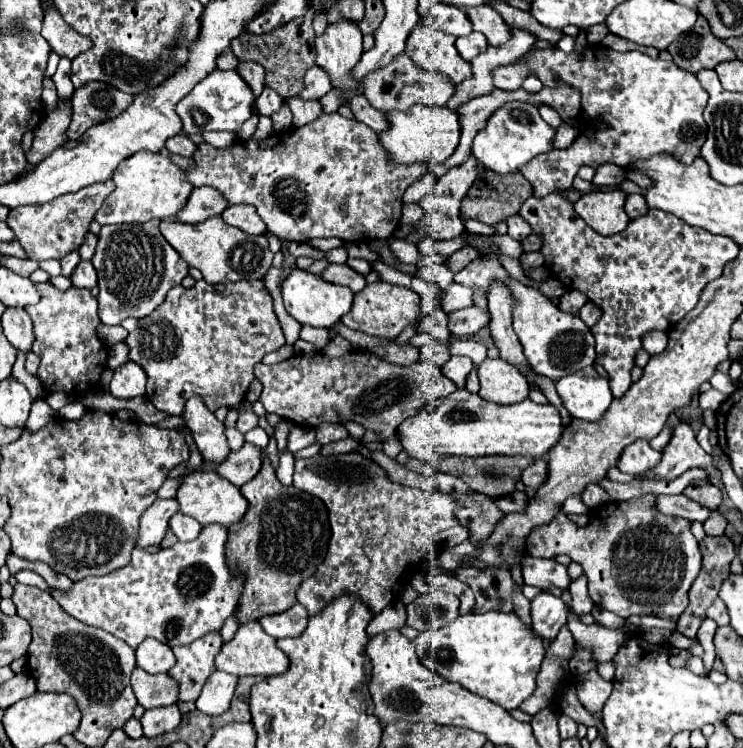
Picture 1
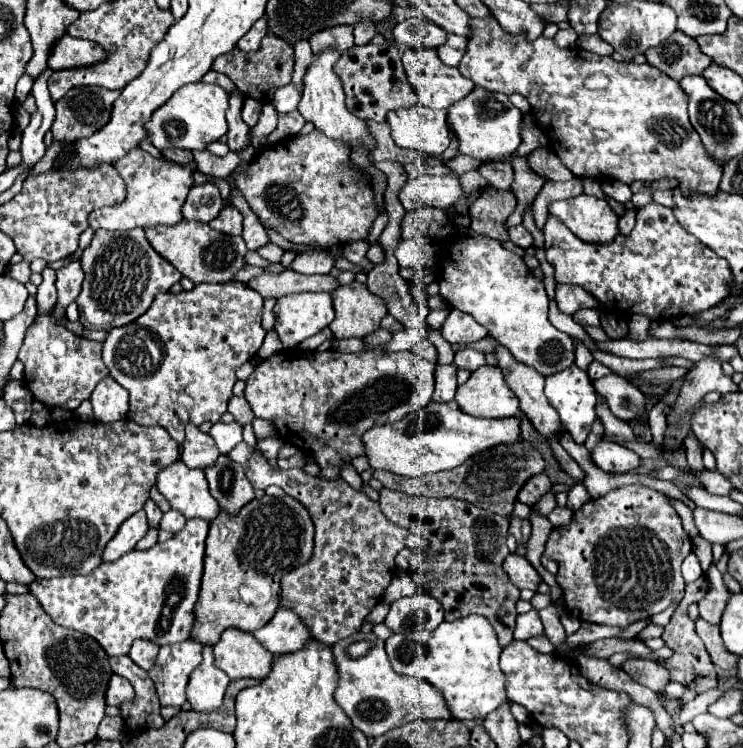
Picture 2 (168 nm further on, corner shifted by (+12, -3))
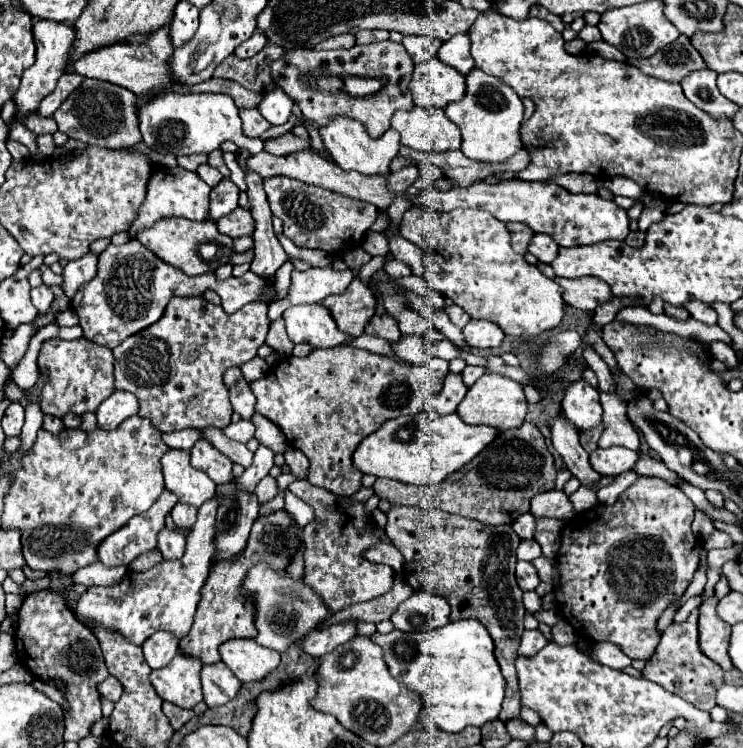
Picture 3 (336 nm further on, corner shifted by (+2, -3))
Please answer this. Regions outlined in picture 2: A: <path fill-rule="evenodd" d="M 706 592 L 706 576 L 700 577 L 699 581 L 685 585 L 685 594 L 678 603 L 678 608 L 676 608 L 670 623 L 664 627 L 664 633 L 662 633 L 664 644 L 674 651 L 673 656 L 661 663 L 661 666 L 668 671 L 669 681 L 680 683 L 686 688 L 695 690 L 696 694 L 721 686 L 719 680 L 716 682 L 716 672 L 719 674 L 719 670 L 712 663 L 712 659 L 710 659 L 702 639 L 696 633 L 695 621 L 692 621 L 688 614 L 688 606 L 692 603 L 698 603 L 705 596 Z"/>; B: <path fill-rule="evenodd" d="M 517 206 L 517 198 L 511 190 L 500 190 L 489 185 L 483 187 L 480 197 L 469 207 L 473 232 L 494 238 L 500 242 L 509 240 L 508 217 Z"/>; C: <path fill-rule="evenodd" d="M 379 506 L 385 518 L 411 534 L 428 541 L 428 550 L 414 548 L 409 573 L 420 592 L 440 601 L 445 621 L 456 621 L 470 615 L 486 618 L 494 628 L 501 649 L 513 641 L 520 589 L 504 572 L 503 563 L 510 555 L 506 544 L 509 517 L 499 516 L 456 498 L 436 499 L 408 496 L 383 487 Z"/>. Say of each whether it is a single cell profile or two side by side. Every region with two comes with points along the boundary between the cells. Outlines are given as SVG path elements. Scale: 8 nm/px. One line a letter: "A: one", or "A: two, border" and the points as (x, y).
A: one
B: one
C: one

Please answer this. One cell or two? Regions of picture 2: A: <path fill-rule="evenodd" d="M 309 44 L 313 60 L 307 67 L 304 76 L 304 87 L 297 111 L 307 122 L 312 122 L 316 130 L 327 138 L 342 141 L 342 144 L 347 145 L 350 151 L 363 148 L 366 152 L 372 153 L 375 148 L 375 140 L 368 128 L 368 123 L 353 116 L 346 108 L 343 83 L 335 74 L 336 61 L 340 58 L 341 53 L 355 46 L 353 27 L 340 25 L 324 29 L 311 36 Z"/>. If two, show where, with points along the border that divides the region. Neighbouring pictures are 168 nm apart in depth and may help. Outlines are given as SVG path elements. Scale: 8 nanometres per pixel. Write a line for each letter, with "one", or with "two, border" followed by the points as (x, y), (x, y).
A: two, border (340, 53), (335, 48), (325, 48), (313, 55)

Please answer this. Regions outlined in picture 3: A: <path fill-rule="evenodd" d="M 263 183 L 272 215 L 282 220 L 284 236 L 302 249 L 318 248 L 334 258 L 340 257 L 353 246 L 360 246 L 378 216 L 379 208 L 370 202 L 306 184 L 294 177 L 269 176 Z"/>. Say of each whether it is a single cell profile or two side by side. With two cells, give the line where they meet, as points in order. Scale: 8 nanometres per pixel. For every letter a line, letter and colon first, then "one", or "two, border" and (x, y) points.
A: one

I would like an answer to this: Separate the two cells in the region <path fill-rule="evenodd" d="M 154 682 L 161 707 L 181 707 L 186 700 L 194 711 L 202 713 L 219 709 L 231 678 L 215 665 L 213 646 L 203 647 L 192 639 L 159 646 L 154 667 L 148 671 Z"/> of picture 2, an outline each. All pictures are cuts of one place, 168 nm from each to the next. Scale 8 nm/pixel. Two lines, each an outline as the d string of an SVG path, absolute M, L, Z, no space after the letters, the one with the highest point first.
M192 639L177 644L159 646L154 667L148 671L148 676L154 682L161 707L181 707L187 700L186 688L190 676L202 662L203 644Z
M213 646L202 649L202 662L193 670L186 688L187 701L202 713L219 709L231 678L215 665Z

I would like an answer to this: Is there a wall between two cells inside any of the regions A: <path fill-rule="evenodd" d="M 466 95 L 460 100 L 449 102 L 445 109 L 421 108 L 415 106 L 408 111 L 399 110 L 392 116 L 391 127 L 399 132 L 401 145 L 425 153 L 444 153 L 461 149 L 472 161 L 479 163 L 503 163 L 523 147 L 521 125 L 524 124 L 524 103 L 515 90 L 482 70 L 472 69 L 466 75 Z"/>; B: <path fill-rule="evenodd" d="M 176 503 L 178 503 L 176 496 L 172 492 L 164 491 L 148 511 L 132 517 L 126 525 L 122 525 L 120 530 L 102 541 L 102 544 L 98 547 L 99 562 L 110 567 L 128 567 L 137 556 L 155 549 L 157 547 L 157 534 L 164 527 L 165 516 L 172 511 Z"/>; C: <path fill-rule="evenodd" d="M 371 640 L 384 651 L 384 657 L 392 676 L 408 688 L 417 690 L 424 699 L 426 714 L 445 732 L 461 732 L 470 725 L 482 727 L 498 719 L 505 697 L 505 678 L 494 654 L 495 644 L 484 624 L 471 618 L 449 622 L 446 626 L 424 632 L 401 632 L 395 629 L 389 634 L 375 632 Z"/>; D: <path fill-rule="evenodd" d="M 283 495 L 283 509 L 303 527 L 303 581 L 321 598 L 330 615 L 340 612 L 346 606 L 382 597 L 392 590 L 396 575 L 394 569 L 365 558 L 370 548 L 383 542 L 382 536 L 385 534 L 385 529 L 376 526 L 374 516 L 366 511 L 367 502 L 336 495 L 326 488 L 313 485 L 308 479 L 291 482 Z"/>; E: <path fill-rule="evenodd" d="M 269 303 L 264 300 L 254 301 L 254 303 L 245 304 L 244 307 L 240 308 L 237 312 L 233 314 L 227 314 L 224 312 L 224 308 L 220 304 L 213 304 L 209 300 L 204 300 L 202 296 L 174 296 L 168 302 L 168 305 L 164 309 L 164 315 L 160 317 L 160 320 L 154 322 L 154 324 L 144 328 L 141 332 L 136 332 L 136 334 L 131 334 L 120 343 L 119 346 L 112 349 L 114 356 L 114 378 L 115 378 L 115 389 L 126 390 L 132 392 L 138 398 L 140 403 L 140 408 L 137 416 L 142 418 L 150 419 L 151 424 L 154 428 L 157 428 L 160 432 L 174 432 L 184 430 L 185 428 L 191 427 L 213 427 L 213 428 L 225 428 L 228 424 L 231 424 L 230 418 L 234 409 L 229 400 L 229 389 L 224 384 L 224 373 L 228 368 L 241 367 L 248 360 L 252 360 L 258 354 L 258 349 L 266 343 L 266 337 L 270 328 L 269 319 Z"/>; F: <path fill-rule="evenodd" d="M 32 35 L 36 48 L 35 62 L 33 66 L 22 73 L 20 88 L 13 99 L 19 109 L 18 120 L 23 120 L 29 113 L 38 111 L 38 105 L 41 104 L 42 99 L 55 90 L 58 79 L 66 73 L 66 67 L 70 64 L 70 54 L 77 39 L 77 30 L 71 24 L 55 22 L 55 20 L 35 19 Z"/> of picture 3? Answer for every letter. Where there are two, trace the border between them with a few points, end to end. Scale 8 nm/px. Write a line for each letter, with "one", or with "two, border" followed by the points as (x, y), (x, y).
A: two, border (445, 109), (445, 115), (459, 129), (461, 148)
B: one
C: one
D: two, border (287, 489), (305, 501), (313, 510), (312, 518), (303, 527)
E: one
F: one

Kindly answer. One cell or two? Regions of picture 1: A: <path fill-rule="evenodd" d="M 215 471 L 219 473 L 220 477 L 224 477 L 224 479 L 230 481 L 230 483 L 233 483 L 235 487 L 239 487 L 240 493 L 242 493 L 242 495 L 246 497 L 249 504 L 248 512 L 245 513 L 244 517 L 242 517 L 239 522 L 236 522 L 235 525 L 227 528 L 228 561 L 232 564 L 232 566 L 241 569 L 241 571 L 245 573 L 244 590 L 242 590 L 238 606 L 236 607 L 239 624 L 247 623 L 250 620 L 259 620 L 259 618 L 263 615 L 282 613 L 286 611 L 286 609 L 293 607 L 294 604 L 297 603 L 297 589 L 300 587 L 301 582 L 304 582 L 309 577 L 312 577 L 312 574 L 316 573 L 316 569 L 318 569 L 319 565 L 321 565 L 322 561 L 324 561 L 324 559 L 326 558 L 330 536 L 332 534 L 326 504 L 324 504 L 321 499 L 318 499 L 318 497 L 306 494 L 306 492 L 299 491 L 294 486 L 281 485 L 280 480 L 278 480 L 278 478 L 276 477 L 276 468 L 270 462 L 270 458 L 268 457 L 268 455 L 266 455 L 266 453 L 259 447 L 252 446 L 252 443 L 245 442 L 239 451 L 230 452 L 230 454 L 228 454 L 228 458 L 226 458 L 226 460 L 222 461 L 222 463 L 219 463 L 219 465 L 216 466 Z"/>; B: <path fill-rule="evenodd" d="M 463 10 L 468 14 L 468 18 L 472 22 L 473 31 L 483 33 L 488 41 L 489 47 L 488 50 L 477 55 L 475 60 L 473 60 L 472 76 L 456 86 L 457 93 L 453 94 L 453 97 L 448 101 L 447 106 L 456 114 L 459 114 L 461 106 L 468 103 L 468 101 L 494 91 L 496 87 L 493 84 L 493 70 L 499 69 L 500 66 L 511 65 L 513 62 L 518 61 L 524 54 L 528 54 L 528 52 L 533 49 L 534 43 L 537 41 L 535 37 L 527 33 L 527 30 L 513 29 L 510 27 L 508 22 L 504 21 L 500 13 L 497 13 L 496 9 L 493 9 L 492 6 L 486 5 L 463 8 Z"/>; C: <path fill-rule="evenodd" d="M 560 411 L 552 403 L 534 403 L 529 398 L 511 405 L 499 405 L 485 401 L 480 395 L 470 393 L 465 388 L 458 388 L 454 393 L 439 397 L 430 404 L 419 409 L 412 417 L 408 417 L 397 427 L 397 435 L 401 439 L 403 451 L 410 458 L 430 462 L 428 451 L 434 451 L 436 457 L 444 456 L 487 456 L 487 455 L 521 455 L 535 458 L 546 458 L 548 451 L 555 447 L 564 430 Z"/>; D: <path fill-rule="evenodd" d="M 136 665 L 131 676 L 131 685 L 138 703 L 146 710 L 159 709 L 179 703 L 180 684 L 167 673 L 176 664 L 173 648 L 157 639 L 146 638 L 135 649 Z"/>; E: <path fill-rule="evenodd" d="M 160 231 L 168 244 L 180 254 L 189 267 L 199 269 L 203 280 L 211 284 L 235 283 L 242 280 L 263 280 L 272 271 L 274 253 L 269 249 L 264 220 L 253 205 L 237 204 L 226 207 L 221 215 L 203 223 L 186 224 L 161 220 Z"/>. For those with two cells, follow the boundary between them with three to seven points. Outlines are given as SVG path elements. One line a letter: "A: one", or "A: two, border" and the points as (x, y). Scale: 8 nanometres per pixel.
A: two, border (262, 450), (259, 470), (250, 480), (247, 480), (239, 487)
B: two, border (513, 29), (507, 41), (497, 46), (489, 46)
C: one
D: two, border (137, 667), (143, 668), (147, 672), (166, 673)
E: two, border (221, 215), (221, 218), (228, 224), (244, 232), (262, 235)

